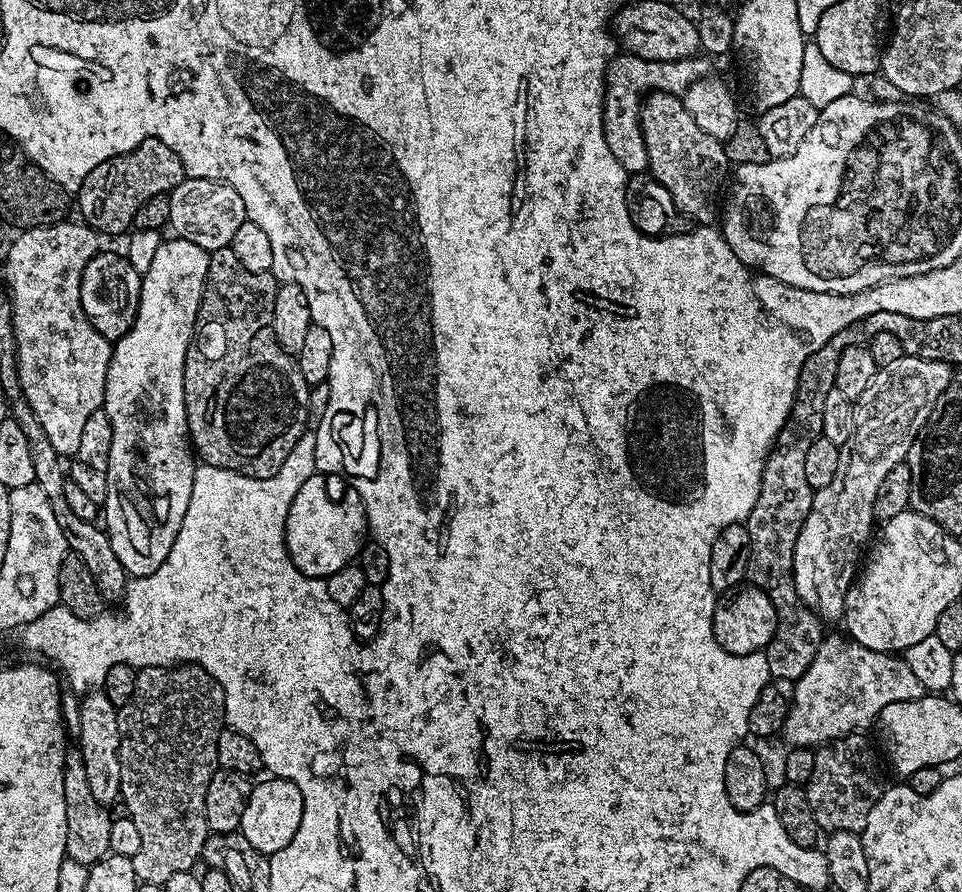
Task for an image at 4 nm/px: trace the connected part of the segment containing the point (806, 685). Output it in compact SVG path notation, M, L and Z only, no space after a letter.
M847 634L841 636L825 635L820 641L818 650L802 678L794 682L796 688L790 692L788 717L784 723L783 739L789 740L789 745L798 748L815 749L821 744L832 740L840 740L843 736L859 733L877 723L879 714L890 706L890 702L910 702L926 695L922 682L918 682L910 666L899 656L890 652L879 652L862 646Z

